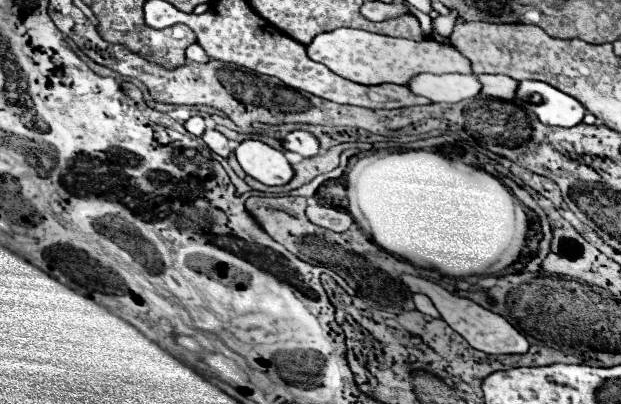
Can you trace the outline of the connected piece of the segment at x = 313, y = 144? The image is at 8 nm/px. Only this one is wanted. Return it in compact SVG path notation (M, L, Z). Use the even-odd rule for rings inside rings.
M294 130L294 132L286 134L284 148L290 150L290 152L300 154L304 158L310 158L310 156L316 156L318 154L320 142L318 142L318 138L314 134L310 134L306 130Z

